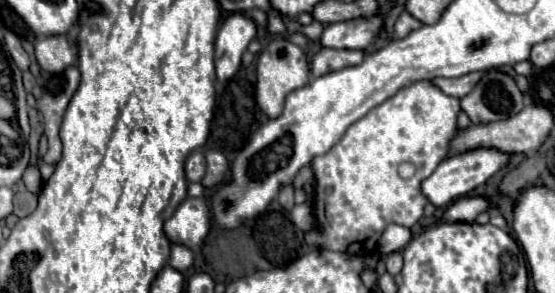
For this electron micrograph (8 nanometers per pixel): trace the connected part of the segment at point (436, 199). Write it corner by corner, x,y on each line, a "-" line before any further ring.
475,149
475,151
455,155
451,159
443,159
439,163
439,167
435,169
435,173
421,183
421,191
429,199
431,205
445,207
451,201
455,201
457,197
465,197
475,187
483,185
493,173
497,173
507,163
507,159
509,159
509,155
505,155
501,151
493,151
493,149

